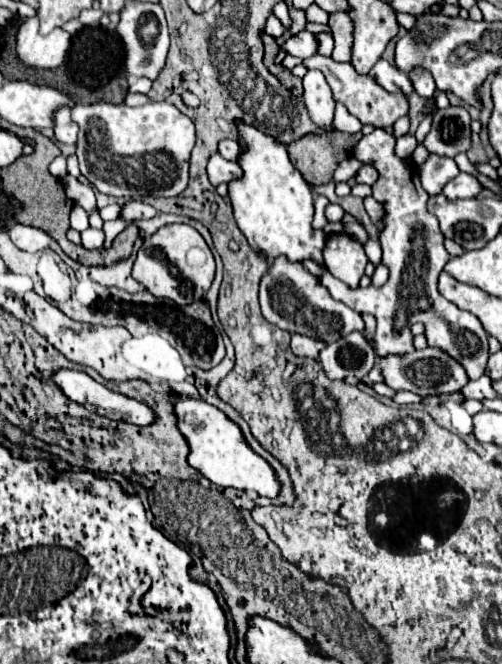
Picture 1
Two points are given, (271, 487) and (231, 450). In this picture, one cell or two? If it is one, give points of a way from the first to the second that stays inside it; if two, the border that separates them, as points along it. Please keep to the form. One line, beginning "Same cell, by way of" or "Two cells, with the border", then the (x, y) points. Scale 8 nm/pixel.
Same cell, by way of (245, 474)

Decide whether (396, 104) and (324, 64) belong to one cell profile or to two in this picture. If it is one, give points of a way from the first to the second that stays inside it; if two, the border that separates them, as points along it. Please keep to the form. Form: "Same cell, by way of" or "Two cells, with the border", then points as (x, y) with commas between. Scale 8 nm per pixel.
Same cell, by way of (332, 66)

